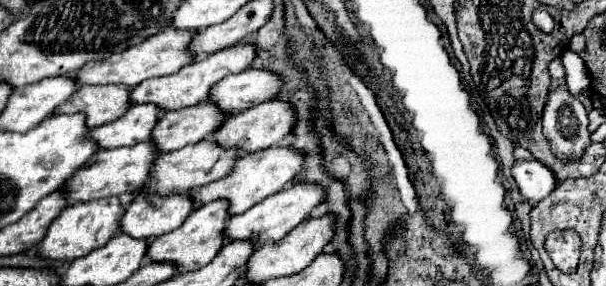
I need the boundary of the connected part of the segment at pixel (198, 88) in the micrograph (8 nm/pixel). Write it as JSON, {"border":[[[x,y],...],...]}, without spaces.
{"border":[[[237,44],[237,46],[225,48],[221,52],[209,54],[203,60],[193,60],[191,64],[183,66],[175,74],[161,76],[161,78],[149,78],[147,82],[141,82],[139,86],[135,86],[131,90],[131,94],[129,94],[131,104],[155,104],[155,106],[159,106],[165,112],[187,108],[187,106],[195,106],[199,102],[207,100],[209,88],[213,84],[217,84],[219,80],[223,80],[229,74],[239,74],[239,72],[247,70],[247,66],[251,64],[253,58],[255,58],[255,48],[253,46],[249,46],[249,44]]]}

